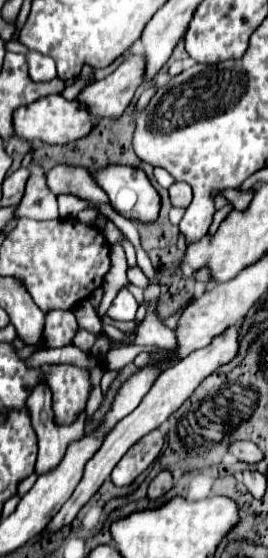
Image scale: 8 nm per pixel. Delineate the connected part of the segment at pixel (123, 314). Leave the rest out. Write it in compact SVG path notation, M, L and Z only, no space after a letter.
M125 288L117 294L117 298L113 300L113 304L109 306L107 310L107 316L111 320L121 320L121 322L129 322L129 320L135 320L135 314L137 314L137 300L133 298L133 294Z

